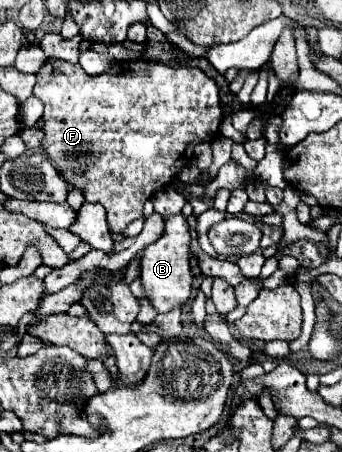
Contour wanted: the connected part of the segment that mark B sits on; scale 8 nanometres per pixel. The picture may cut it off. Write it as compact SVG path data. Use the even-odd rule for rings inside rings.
M179 213L179 215L173 215L173 217L165 219L163 237L143 251L143 257L139 261L139 267L141 267L139 279L141 279L141 285L143 285L145 297L151 301L151 305L157 313L173 311L173 309L181 307L191 297L189 239L191 239L189 237L189 225L187 225L185 217Z

